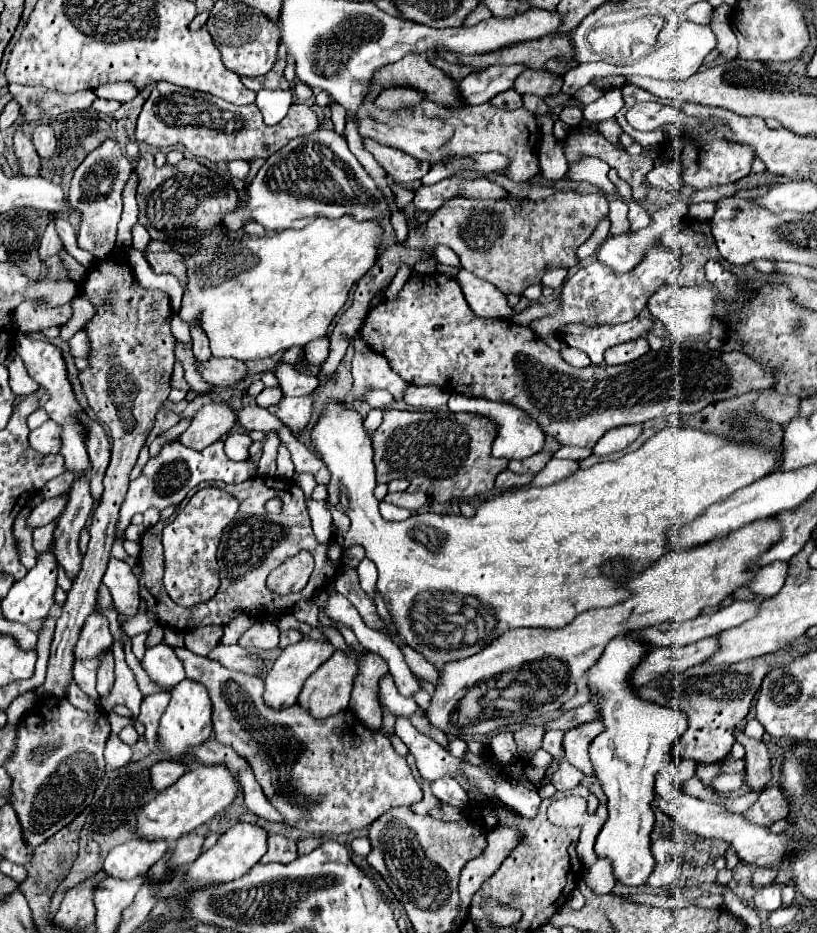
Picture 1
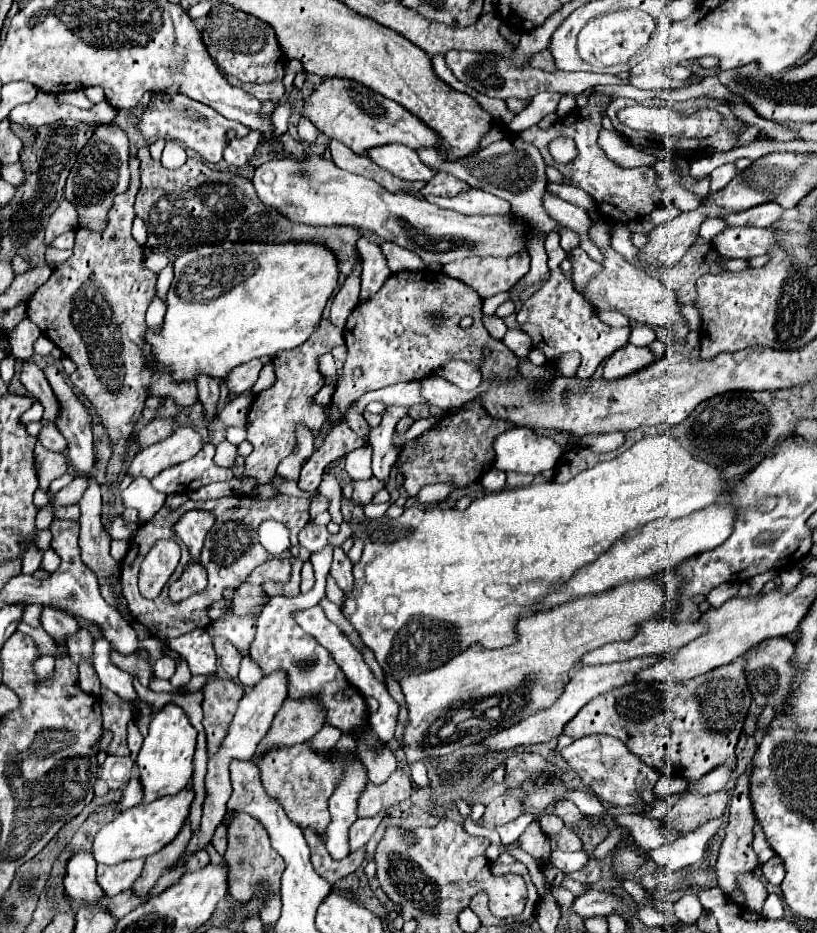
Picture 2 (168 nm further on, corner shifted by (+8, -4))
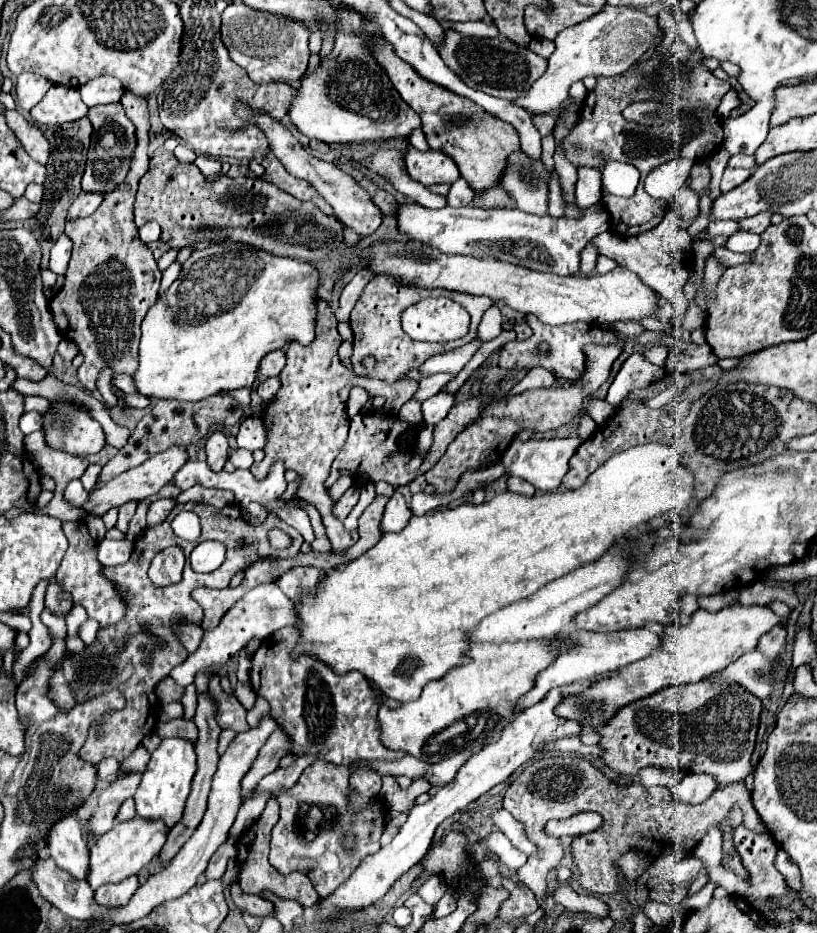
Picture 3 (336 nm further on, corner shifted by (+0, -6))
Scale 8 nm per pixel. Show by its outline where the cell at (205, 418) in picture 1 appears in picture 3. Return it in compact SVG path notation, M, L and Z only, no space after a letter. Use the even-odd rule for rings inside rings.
M170 447L170 449L162 451L162 453L156 453L154 457L146 459L146 461L144 461L142 465L138 465L136 469L128 469L128 471L124 471L122 475L114 477L112 481L108 481L108 483L96 487L96 489L90 493L90 501L88 501L82 509L88 511L88 513L92 513L92 515L102 515L102 513L106 513L110 507L120 507L120 505L124 505L124 503L130 501L130 499L142 501L142 499L146 499L146 497L158 493L158 491L174 477L174 473L182 469L182 465L184 465L186 461L188 461L188 451L186 451L186 449Z

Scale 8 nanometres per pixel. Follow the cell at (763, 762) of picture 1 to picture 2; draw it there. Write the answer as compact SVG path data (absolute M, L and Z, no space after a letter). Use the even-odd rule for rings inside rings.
M748 771L738 779L736 783L736 789L734 789L734 795L730 799L730 815L728 815L728 823L726 823L726 835L724 835L724 841L722 841L722 847L720 847L720 857L718 857L718 863L716 863L716 873L718 873L718 887L726 893L726 895L732 895L732 893L738 893L740 887L738 887L738 875L742 873L754 873L760 863L758 863L758 857L752 849L752 825L756 823L754 819L754 813L750 809L750 795L748 795Z

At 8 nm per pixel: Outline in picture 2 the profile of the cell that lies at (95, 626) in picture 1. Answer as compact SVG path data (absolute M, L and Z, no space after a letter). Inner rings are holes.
M44 607L42 609L40 623L42 623L44 631L50 637L54 637L56 641L64 641L66 635L76 633L76 629L78 629L78 623L68 613L58 611L58 609L52 609L52 607Z

